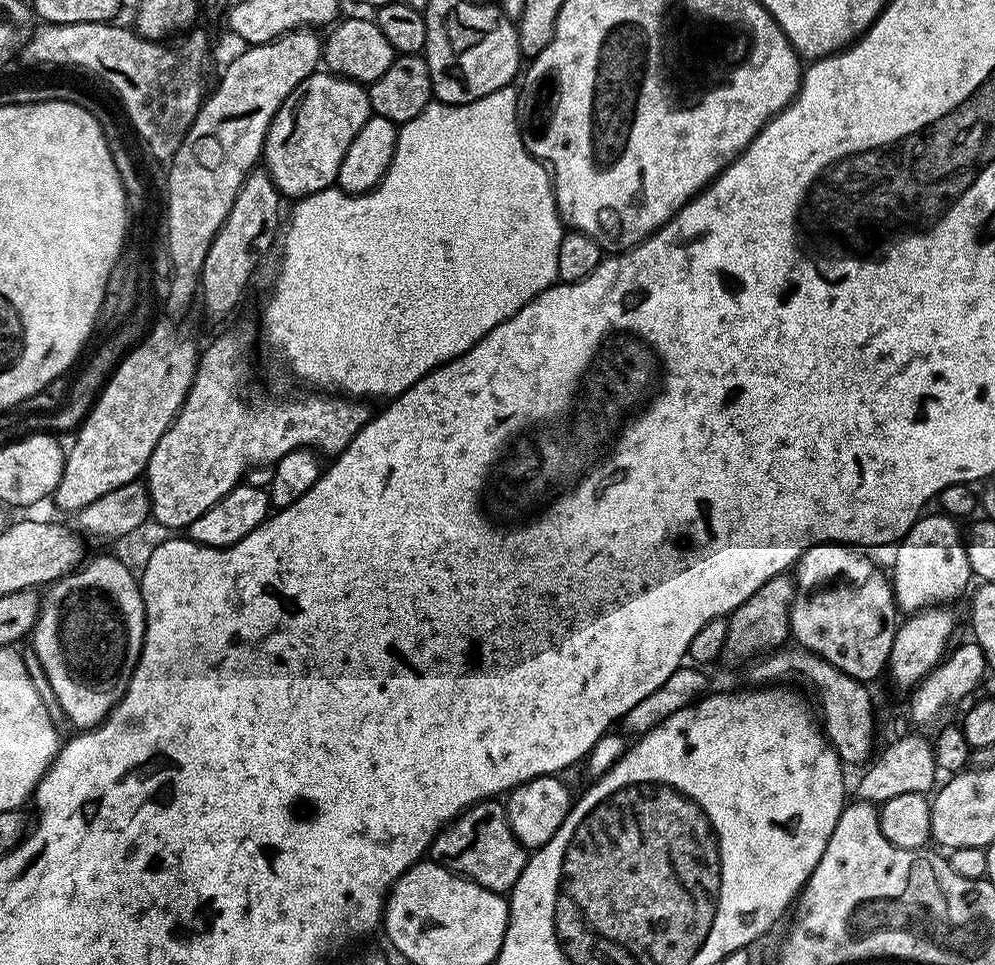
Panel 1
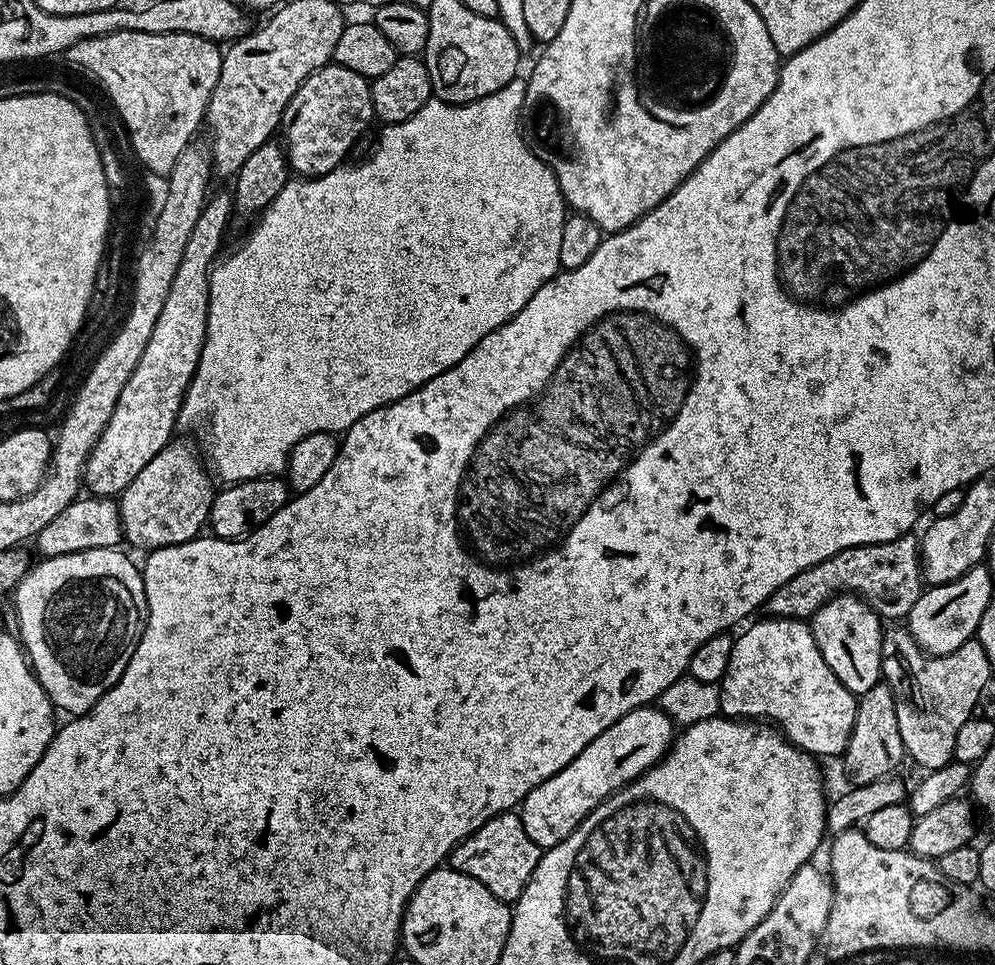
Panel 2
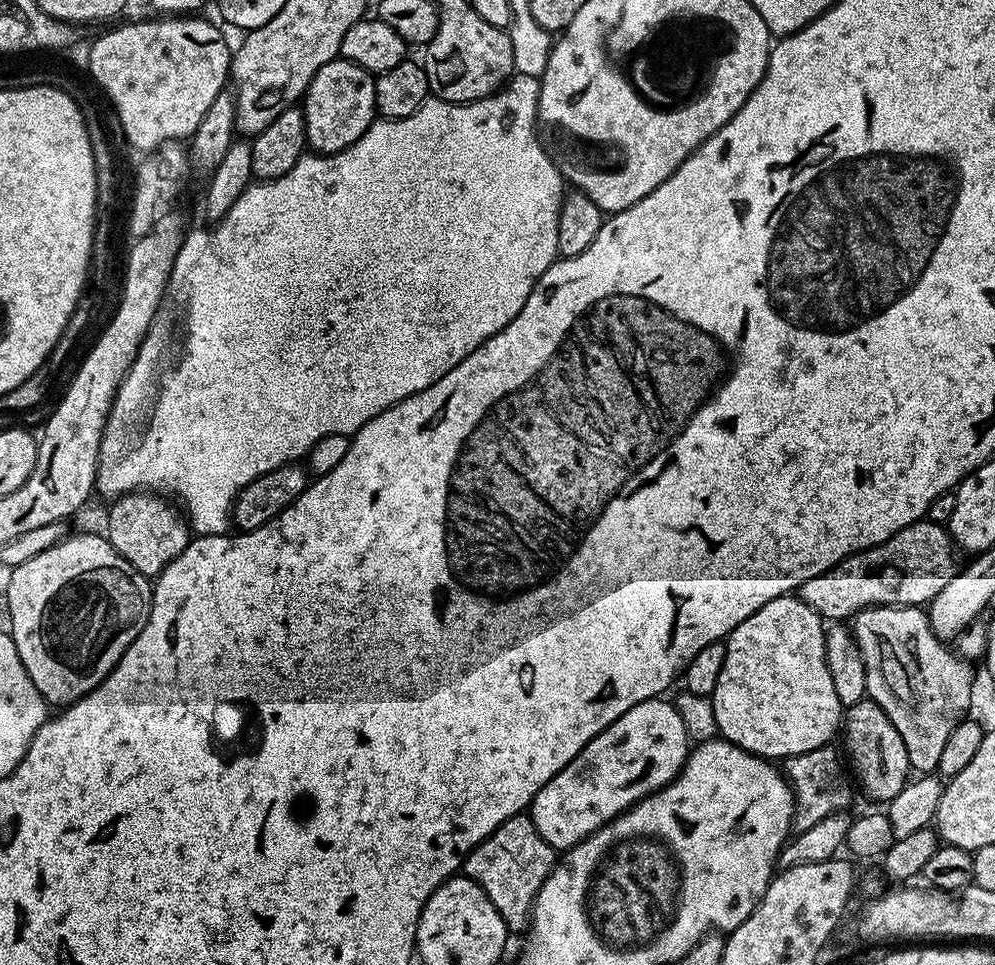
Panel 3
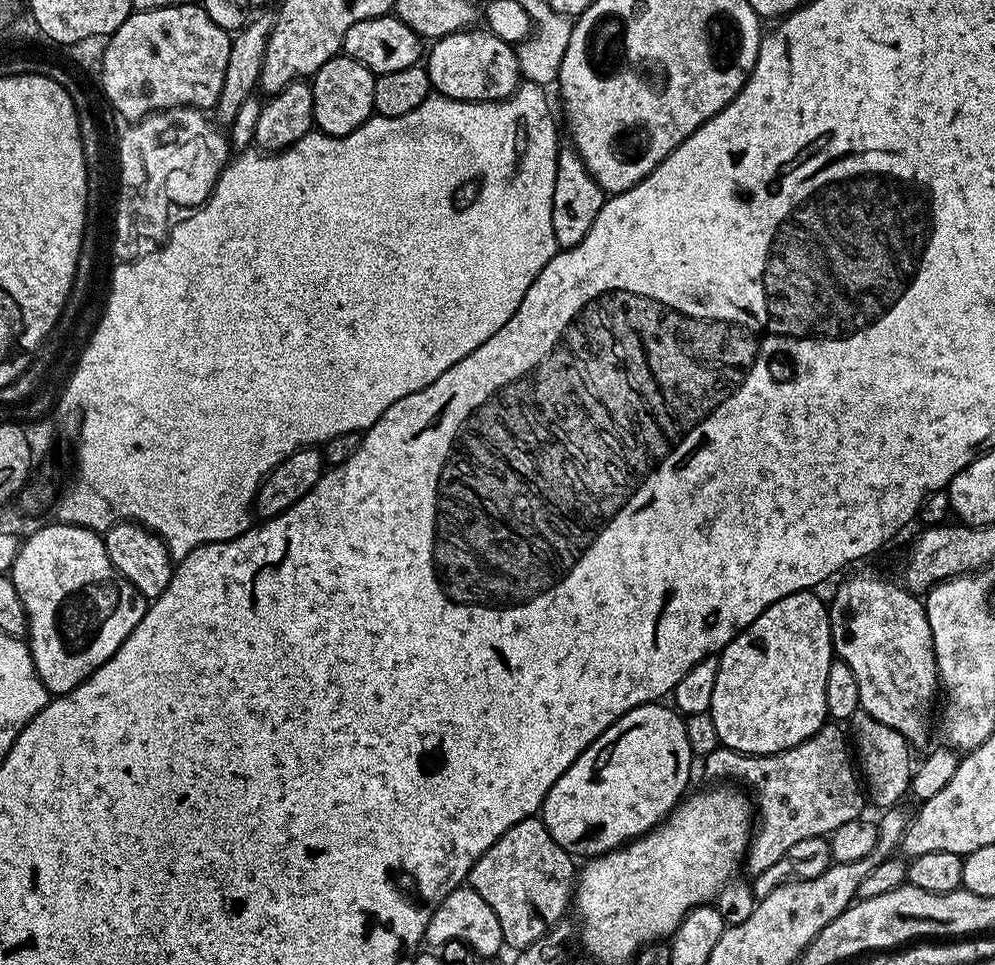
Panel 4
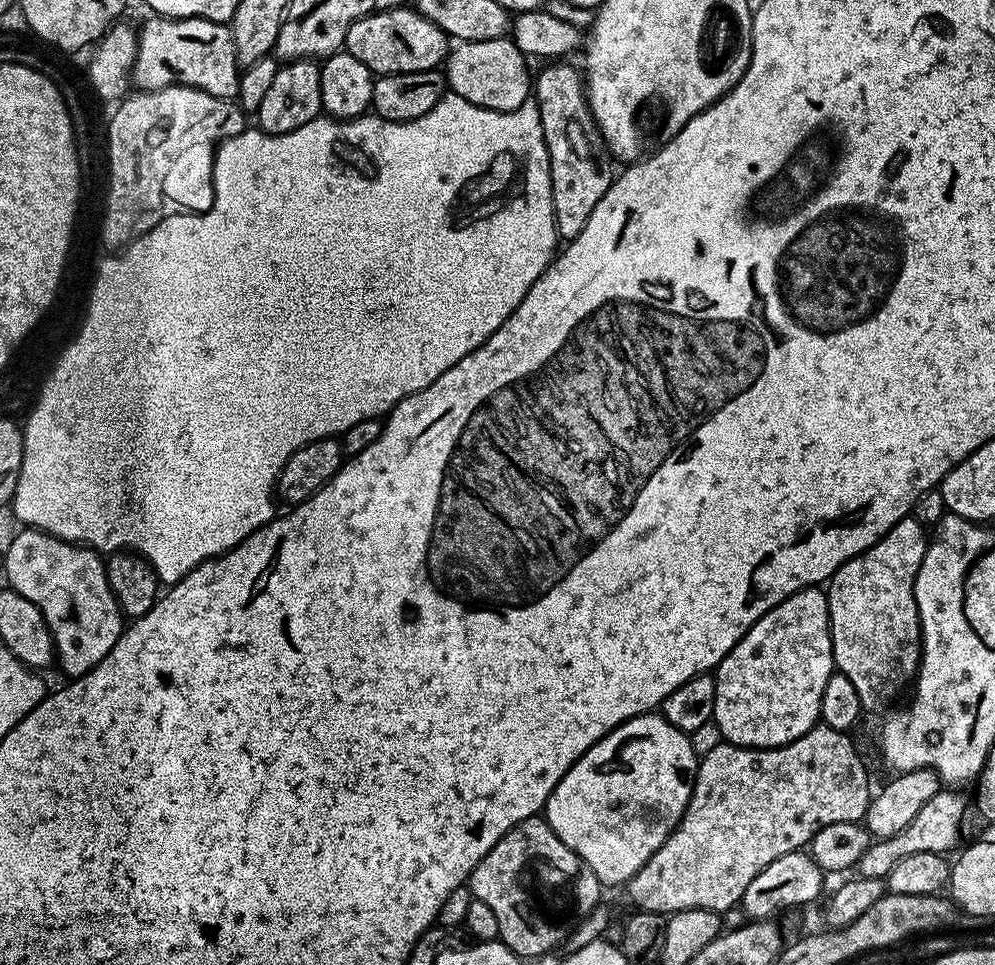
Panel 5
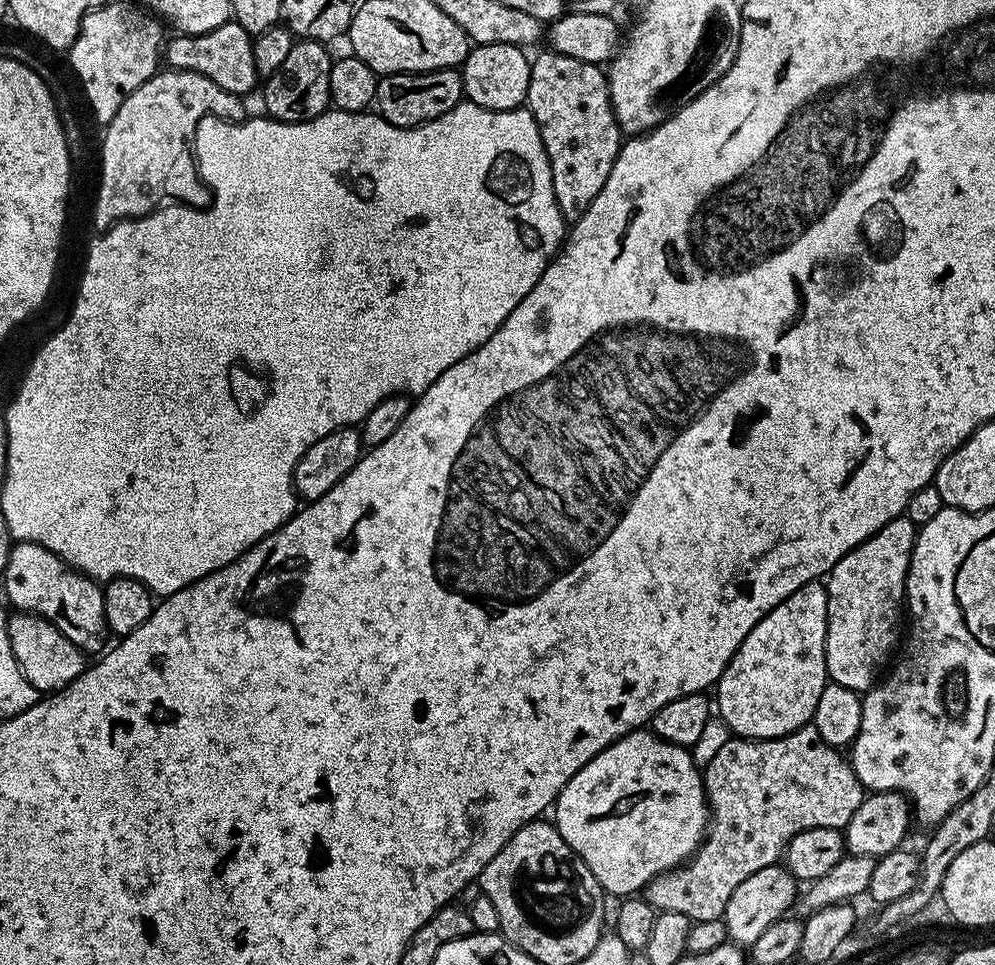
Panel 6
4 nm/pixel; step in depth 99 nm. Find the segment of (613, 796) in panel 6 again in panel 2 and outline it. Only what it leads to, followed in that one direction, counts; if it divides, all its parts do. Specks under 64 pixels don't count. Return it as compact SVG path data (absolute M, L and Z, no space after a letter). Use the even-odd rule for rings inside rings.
M656 706L630 710L618 722L614 722L574 762L570 762L558 774L530 790L518 815L526 834L542 850L553 848L586 819L596 807L612 793L637 780L643 772L649 772L668 753L674 739L674 722Z

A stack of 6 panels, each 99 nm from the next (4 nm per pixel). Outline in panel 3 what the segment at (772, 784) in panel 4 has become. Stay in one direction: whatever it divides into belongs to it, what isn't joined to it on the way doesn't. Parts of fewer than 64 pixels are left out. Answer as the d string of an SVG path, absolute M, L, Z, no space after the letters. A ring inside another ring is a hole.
M823 744L818 750L789 756L783 761L782 771L788 777L792 792L796 796L794 828L797 833L810 830L814 822L822 822L822 818L830 818L830 814L843 812L849 807L847 804L852 800L854 784L850 779L850 772L845 761L840 761L840 756L834 749L832 744Z

